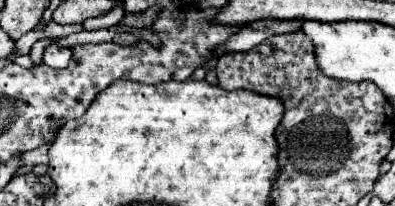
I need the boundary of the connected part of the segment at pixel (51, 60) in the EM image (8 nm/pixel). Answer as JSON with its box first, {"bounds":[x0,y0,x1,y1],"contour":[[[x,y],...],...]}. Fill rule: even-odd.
{"bounds":[43,44,71,68],"contour":[[[51,44],[51,46],[45,48],[43,60],[51,68],[67,68],[67,64],[71,60],[71,48],[63,48],[63,46]]]}

